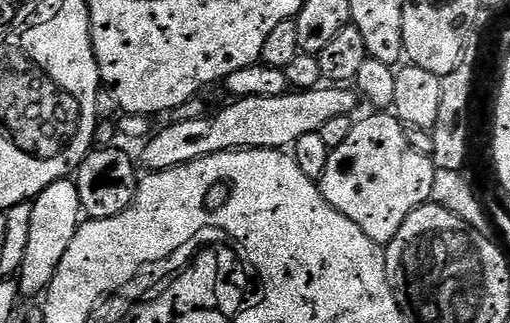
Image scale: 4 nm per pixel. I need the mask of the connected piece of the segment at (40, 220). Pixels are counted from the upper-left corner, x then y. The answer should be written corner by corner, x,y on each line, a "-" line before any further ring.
70,177
58,178
49,188
42,190
31,202
32,218
29,219
29,245
25,247
25,260
21,264
17,275
20,295
27,294
42,295
47,287
51,285
53,276
57,276
57,264
61,264
61,259
65,257
65,251
73,241
73,236
77,236
81,225
81,196
77,196
77,188

